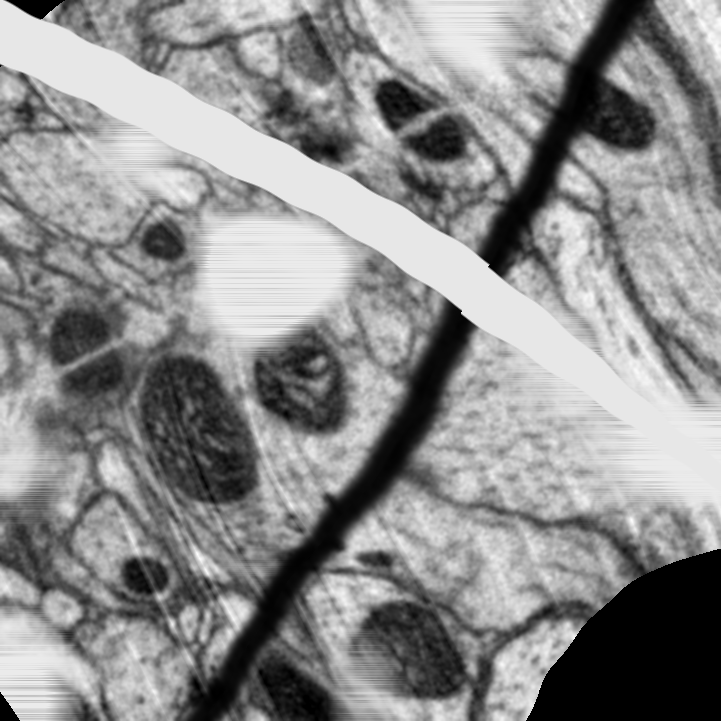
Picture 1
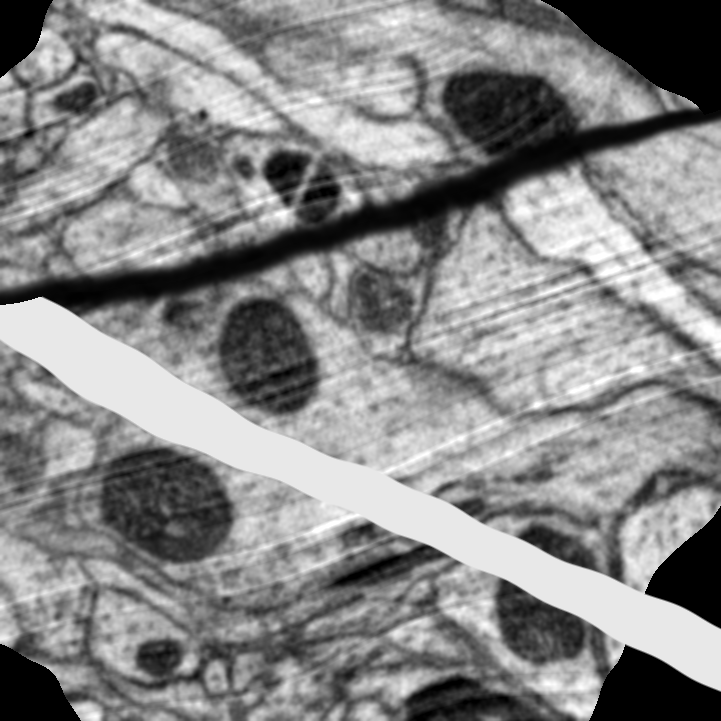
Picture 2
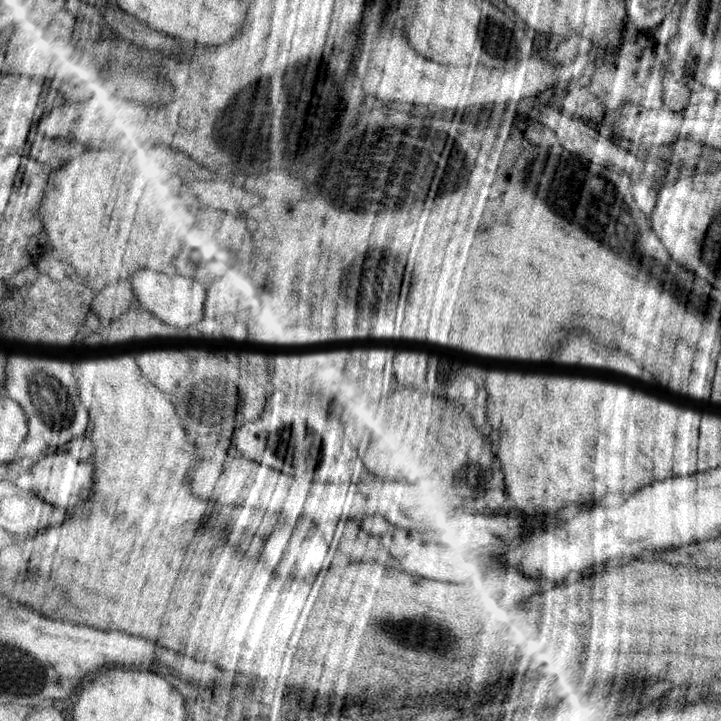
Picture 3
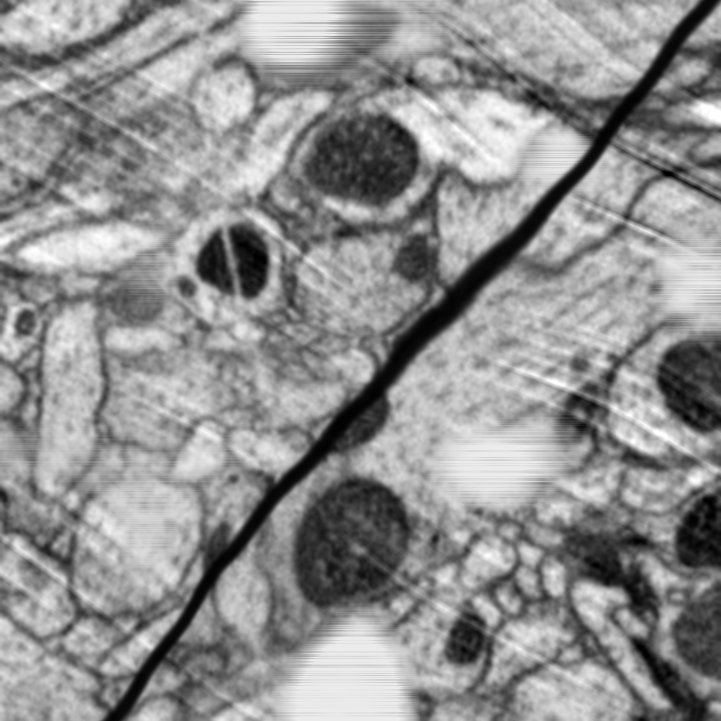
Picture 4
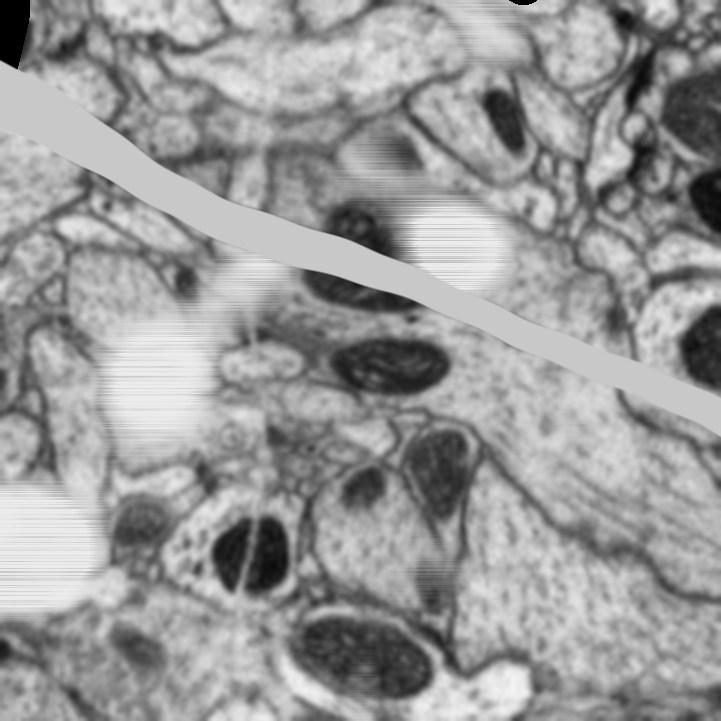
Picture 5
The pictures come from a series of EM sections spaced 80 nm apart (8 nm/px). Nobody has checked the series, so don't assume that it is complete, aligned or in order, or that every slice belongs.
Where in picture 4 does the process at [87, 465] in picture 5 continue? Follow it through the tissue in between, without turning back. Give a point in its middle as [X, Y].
[71, 375]

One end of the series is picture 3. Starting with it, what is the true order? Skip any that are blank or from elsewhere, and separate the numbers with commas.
3, 1, 2, 4, 5

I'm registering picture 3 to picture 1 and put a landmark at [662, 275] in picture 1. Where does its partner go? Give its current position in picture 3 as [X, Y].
[656, 596]

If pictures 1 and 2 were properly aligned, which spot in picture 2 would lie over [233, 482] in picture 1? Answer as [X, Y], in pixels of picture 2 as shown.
[215, 529]

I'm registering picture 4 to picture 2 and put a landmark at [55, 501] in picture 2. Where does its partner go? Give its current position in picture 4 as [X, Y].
[272, 639]

